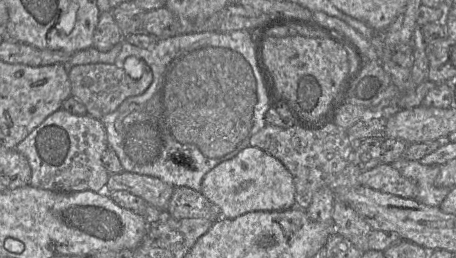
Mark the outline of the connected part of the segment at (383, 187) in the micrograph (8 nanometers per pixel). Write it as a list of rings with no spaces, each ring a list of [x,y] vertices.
[[[380,163],[372,169],[361,171],[359,184],[407,199],[415,199],[418,194],[417,185],[391,164]]]

